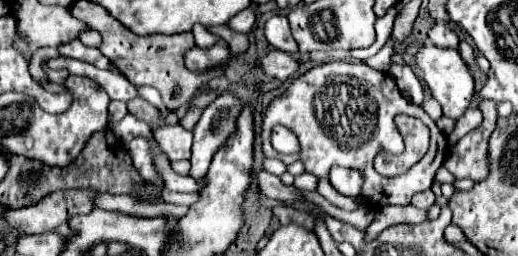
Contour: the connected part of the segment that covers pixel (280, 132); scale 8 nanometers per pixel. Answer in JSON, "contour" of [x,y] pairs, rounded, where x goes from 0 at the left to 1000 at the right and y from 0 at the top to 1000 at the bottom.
{"contour":[[[544,488],[529,496],[523,527],[523,563],[525,570],[562,570],[562,594],[575,594],[579,582],[569,523]]]}

